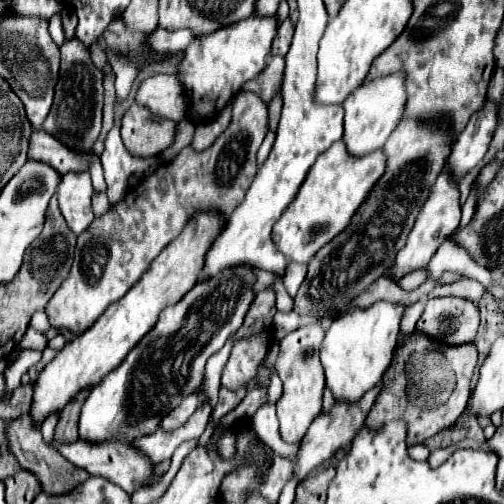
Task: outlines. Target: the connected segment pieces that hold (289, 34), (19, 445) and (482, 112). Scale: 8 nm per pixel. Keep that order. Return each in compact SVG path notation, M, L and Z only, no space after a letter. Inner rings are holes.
M287 17L287 19L281 23L279 31L277 31L277 37L275 37L275 41L273 41L271 55L281 55L281 57L285 57L287 51L289 51L291 39L293 39L293 23L291 23L291 19Z
M21 415L17 421L11 421L9 429L7 429L7 435L9 435L11 451L17 457L19 465L25 471L29 471L37 477L37 481L41 483L43 493L47 493L47 495L65 495L65 493L73 491L77 485L81 485L89 479L89 473L85 473L83 469L77 469L73 463L65 461L55 449L51 449L51 445L47 445L43 441L39 427L35 427L35 423L29 415Z
M485 101L485 105L473 113L465 129L457 135L451 155L447 159L455 179L461 179L469 169L473 169L485 157L493 133L499 123L499 103Z

